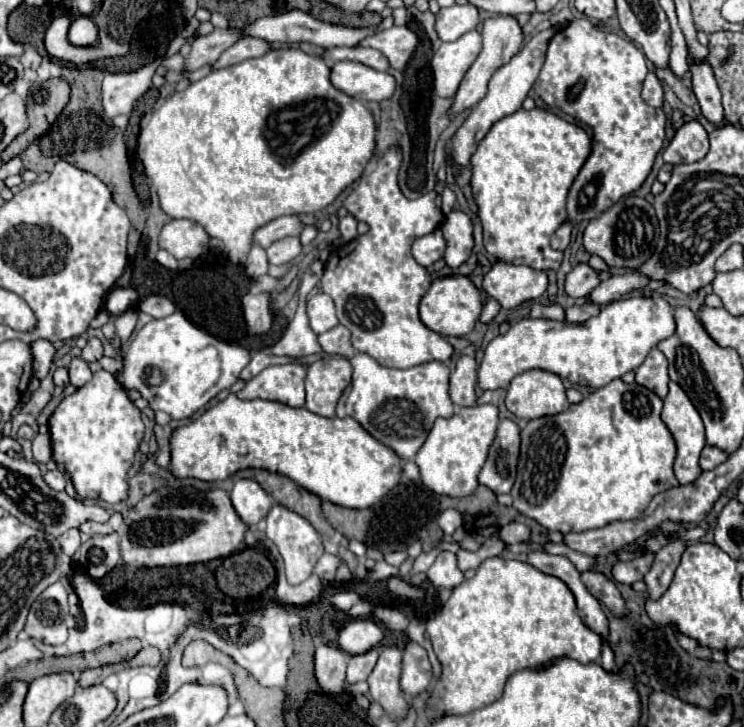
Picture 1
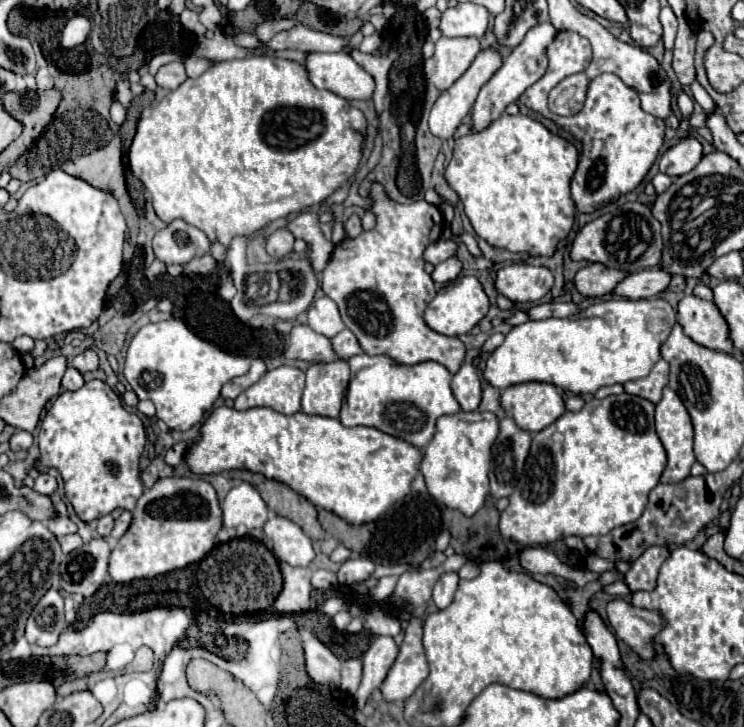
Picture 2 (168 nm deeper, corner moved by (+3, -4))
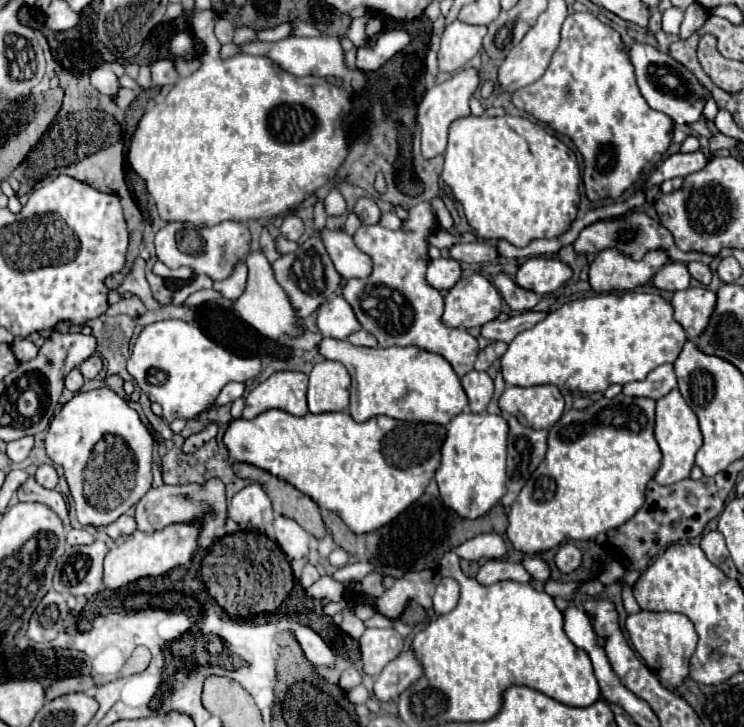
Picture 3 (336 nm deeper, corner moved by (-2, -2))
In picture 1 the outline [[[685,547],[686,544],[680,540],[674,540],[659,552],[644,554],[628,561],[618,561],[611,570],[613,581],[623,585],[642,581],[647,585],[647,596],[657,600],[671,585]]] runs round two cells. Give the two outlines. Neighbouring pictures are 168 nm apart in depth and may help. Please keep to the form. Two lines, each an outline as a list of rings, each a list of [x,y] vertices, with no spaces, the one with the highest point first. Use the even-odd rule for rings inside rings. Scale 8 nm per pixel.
[[[674,540],[654,553],[651,567],[643,576],[643,583],[647,585],[647,596],[653,600],[659,599],[666,592],[673,581],[675,569],[681,561],[681,555],[685,551],[686,544],[680,540]]]
[[[654,553],[644,554],[628,561],[618,561],[612,567],[613,581],[623,585],[633,585],[634,582],[643,581],[643,576],[651,567]]]

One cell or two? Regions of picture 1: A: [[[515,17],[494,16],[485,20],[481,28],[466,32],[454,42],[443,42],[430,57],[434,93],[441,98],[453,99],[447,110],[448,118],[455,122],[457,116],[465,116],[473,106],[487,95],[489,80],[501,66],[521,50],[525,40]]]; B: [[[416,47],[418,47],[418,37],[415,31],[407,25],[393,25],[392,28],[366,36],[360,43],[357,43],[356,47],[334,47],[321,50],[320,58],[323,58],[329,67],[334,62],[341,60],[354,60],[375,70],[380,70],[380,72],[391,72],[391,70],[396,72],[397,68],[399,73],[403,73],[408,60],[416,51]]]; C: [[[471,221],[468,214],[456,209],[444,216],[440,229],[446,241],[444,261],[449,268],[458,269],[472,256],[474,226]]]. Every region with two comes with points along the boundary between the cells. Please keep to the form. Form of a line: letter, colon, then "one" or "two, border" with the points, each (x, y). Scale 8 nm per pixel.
A: two, border (479, 29), (481, 49), (464, 73), (452, 98)
B: two, border (356, 47), (374, 47), (388, 60), (392, 69)
C: one

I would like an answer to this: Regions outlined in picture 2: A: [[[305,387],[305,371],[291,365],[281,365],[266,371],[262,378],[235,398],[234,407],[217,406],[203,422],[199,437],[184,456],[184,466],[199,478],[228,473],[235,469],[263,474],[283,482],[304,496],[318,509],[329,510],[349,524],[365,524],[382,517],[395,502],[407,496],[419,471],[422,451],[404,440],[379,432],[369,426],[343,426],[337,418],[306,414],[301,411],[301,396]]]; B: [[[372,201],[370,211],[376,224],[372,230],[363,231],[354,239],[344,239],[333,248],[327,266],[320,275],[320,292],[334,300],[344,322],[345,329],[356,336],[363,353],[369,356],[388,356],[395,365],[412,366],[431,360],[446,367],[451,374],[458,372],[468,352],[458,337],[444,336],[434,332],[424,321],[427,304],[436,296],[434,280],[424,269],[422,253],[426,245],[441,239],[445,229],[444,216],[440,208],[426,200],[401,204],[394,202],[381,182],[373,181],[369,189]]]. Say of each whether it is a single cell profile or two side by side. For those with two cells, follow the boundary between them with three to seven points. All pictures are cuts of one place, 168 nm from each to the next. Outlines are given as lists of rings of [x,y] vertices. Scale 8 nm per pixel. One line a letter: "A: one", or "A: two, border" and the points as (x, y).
A: two, border (233, 408), (241, 410), (248, 407), (267, 406), (286, 414), (301, 411)
B: one

